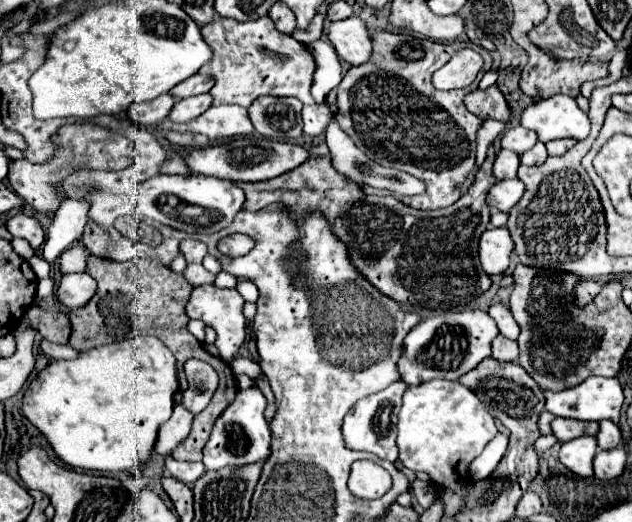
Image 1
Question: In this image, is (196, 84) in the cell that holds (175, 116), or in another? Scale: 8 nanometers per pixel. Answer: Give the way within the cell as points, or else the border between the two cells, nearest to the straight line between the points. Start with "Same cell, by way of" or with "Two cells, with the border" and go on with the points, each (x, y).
Two cells, with the border (176, 101), (186, 99), (187, 97), (194, 97), (195, 95), (200, 95), (203, 93), (209, 93)

